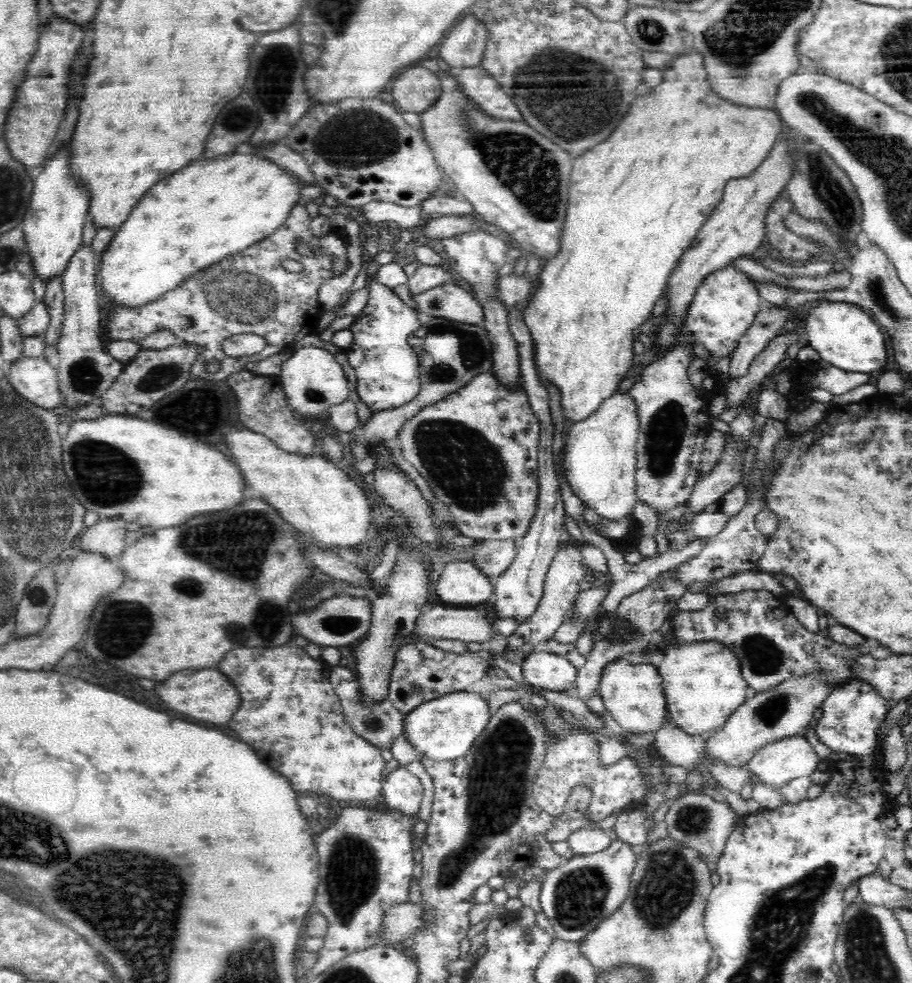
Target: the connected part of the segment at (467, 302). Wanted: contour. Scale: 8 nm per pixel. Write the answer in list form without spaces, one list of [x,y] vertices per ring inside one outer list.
[[[452,282],[411,295],[418,312],[432,315],[435,320],[450,318],[469,325],[484,325],[485,314],[481,304],[468,290]]]

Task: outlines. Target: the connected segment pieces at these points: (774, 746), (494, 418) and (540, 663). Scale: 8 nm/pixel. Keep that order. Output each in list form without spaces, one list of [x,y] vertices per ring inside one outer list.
[[[799,733],[762,746],[747,765],[762,784],[779,789],[790,780],[809,777],[821,760],[805,735]]]
[[[489,371],[484,372],[484,374],[478,374],[476,378],[472,378],[466,386],[462,386],[460,390],[454,391],[448,398],[443,398],[433,405],[425,406],[418,414],[415,414],[403,424],[396,438],[399,441],[401,451],[404,453],[406,460],[426,479],[426,482],[428,482],[428,485],[430,485],[438,500],[442,500],[448,510],[450,510],[455,525],[455,532],[468,536],[468,538],[474,538],[475,541],[485,542],[486,540],[514,540],[516,537],[522,537],[530,530],[530,524],[532,524],[538,510],[539,484],[537,458],[540,432],[540,422],[538,422],[537,415],[531,409],[529,398],[524,389],[520,386],[516,386],[516,388],[502,386],[497,381],[496,375],[491,374]]]
[[[540,648],[527,655],[521,670],[526,682],[538,689],[575,692],[577,668],[566,656]]]

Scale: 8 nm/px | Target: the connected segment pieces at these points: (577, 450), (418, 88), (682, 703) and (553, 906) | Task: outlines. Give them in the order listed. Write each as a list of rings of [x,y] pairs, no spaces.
[[[614,392],[594,414],[576,422],[570,428],[562,452],[563,475],[572,492],[606,519],[624,519],[634,513],[637,500],[635,485],[636,441],[640,422],[637,403],[632,395]]]
[[[405,68],[394,79],[392,96],[402,112],[424,113],[441,96],[442,82],[426,68]]]
[[[717,640],[677,643],[676,646],[670,644],[663,654],[663,661],[658,669],[665,690],[667,718],[690,736],[701,736],[702,732],[712,732],[724,726],[729,716],[752,694],[742,676],[741,663],[738,662],[737,655],[733,653],[732,648],[718,643]]]
[[[614,836],[607,849],[592,854],[575,854],[557,868],[546,870],[539,901],[541,911],[554,928],[555,938],[577,944],[616,912],[628,896],[636,862],[638,849]]]

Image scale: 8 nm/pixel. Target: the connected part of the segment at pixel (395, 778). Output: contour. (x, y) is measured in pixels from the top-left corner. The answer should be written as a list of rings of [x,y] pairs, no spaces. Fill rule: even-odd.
[[[401,766],[386,776],[383,783],[384,807],[412,817],[416,822],[424,787],[418,776]]]

